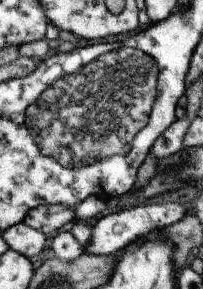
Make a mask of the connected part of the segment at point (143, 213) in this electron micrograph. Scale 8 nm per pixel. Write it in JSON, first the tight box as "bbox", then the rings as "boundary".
{"bbox":[84,203,185,256],"boundary":[[[176,203],[135,206],[131,210],[108,214],[100,218],[91,228],[90,240],[84,248],[84,253],[96,256],[117,255],[130,243],[149,235],[149,232],[154,229],[164,229],[168,225],[178,222],[185,214],[183,206]]]}

